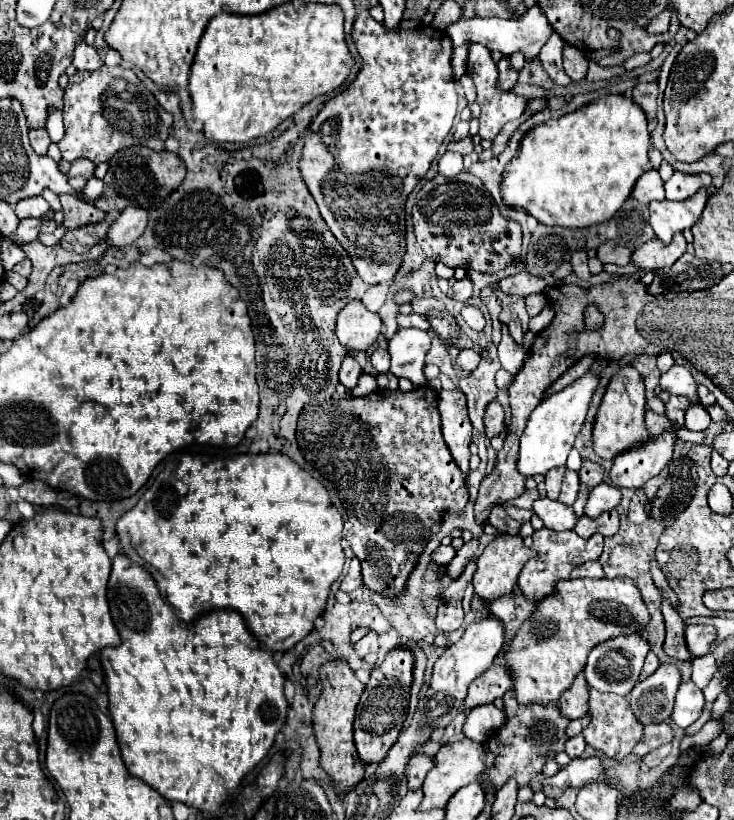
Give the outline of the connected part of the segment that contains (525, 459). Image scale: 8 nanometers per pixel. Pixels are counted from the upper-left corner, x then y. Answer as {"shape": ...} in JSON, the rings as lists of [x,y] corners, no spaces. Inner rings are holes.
{"shape":[[[586,373],[580,379],[576,379],[572,385],[568,385],[566,389],[550,395],[548,399],[544,399],[530,415],[526,429],[520,437],[520,455],[518,455],[518,473],[524,477],[532,477],[536,473],[548,473],[554,467],[566,465],[568,453],[574,445],[574,439],[584,423],[588,405],[590,405],[590,397],[596,391],[598,385],[598,375]]]}

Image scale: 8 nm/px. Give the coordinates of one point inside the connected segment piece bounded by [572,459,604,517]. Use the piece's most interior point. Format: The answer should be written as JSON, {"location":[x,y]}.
{"location":[591,473]}

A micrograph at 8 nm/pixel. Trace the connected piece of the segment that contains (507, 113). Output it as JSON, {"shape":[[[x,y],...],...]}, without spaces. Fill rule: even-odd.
{"shape":[[[472,43],[466,65],[468,65],[468,71],[466,73],[474,79],[474,85],[476,85],[476,91],[478,91],[476,103],[482,107],[482,113],[480,113],[480,133],[478,135],[482,139],[490,139],[492,141],[498,135],[498,131],[508,121],[514,121],[514,119],[518,119],[524,113],[524,109],[528,105],[528,99],[516,95],[514,91],[500,91],[498,89],[498,65],[492,59],[488,47],[484,47],[480,43]]]}

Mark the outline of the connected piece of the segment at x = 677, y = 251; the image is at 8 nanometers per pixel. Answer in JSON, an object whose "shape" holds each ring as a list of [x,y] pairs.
{"shape":[[[676,233],[670,245],[664,245],[658,237],[654,237],[632,253],[632,263],[642,269],[654,271],[672,265],[676,259],[680,259],[680,255],[684,255],[684,251],[686,251],[686,239],[682,233]]]}

